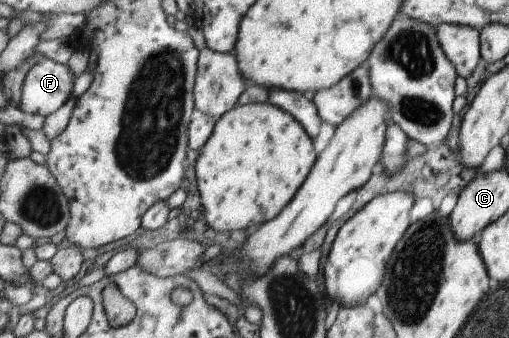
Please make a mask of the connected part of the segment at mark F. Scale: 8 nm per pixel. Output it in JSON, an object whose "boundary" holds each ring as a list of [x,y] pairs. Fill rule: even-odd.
{"boundary":[[[41,59],[26,74],[18,107],[32,115],[55,114],[74,95],[76,78],[67,64]]]}

